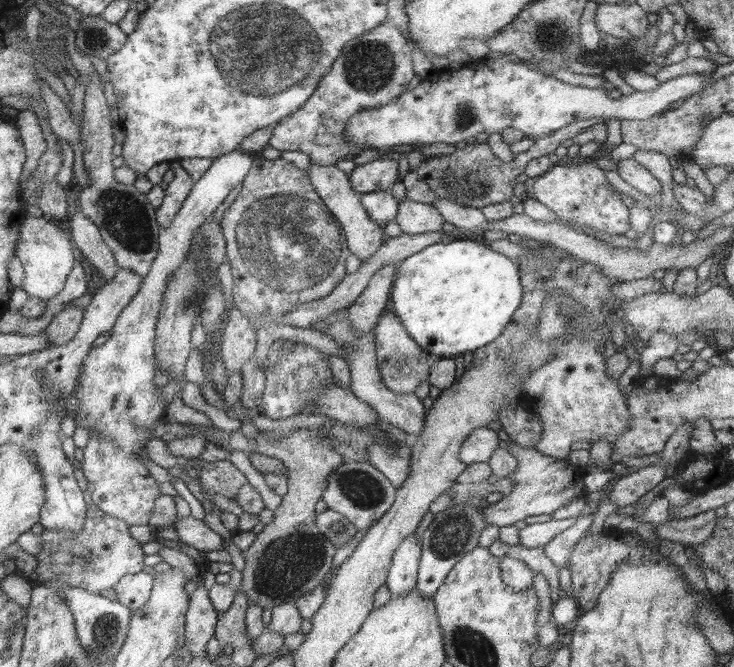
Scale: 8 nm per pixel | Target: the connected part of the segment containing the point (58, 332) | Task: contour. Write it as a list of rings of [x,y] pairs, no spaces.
[[[70,307],[59,312],[46,327],[47,340],[52,345],[66,345],[78,332],[80,323],[83,321],[83,309]]]

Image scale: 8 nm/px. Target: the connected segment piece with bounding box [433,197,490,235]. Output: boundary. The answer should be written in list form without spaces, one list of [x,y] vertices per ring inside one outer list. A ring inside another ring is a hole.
[[[440,197],[434,200],[433,205],[438,213],[442,214],[444,221],[454,225],[454,227],[474,231],[477,235],[479,232],[490,230],[487,218],[478,208],[468,208],[468,206],[458,204],[456,201]]]

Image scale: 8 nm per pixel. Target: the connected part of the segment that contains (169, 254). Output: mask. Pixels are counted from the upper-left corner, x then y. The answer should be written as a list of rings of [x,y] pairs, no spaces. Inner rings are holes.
[[[243,149],[213,159],[204,176],[192,185],[170,227],[159,228],[156,260],[141,280],[140,291],[122,310],[111,328],[112,335],[105,344],[90,350],[83,363],[83,376],[80,377],[79,388],[75,390],[79,398],[75,421],[77,426],[89,429],[90,439],[83,448],[84,459],[78,462],[78,471],[90,491],[93,504],[110,516],[127,521],[130,526],[148,525],[155,500],[161,494],[158,481],[151,475],[142,451],[144,445],[155,438],[149,430],[159,422],[162,412],[159,388],[154,387],[152,378],[159,370],[155,341],[168,280],[187,259],[195,233],[214,216],[230,190],[243,182],[251,168],[252,156]]]

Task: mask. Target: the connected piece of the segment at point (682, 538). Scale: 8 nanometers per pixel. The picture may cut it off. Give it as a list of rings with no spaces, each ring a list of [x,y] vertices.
[[[710,509],[690,518],[670,519],[655,525],[655,533],[664,540],[680,542],[682,545],[694,546],[707,541],[716,528],[715,509]]]

